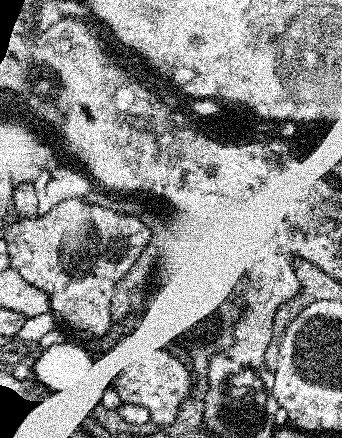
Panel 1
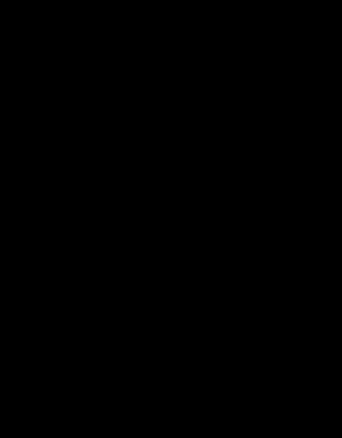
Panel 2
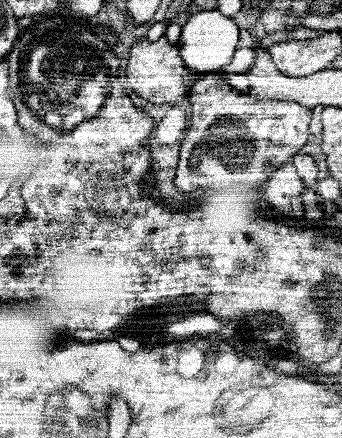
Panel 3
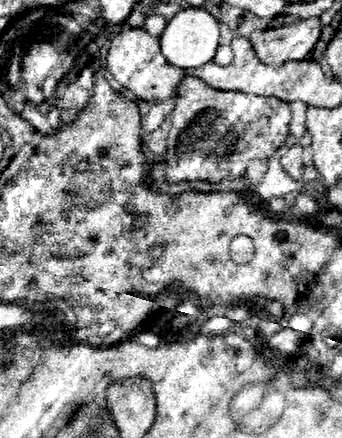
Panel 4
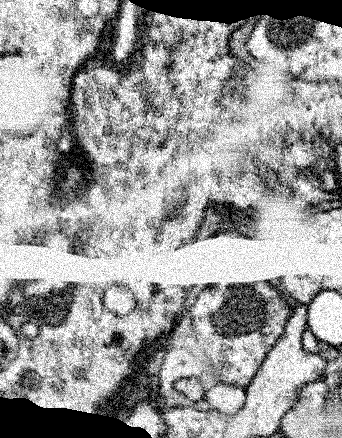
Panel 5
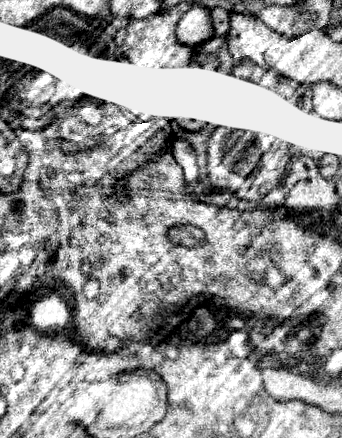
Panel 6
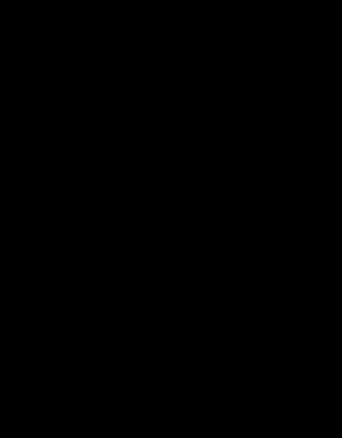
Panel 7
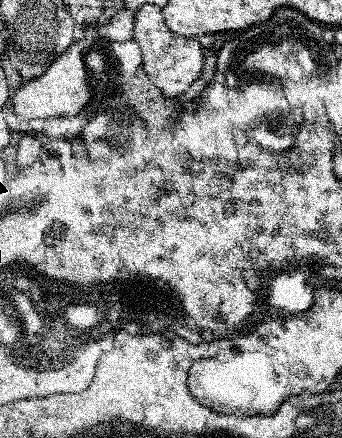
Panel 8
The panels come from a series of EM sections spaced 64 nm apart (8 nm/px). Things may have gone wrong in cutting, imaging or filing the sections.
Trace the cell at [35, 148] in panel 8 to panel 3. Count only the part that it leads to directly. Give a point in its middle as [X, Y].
[306, 165]

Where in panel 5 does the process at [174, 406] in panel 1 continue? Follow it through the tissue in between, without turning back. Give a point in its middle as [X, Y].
[335, 235]

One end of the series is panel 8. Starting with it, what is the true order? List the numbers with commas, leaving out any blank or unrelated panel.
8, 6, 5, 4, 3, 1

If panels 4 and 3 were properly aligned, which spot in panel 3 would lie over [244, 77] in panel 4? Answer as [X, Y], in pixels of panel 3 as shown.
[262, 81]

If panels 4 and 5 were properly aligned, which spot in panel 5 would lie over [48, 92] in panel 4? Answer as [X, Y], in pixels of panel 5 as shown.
[326, 134]

